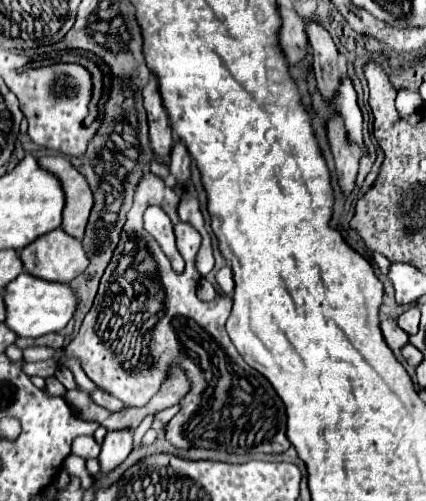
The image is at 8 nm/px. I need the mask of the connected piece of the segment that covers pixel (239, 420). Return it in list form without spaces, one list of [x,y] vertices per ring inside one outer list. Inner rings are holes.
[[[146,173],[136,187],[134,205],[128,211],[128,221],[122,231],[122,239],[114,251],[114,257],[100,281],[98,295],[94,299],[92,309],[82,321],[78,335],[64,347],[66,357],[76,357],[84,373],[92,379],[92,383],[124,401],[128,407],[144,407],[150,397],[160,389],[164,379],[170,377],[172,367],[182,367],[190,381],[190,391],[180,399],[180,411],[166,425],[166,439],[180,451],[188,451],[192,447],[198,449],[216,449],[234,455],[246,453],[284,453],[290,447],[286,437],[286,413],[284,403],[276,395],[274,387],[246,361],[240,357],[236,347],[232,345],[224,325],[232,311],[232,299],[228,295],[218,295],[212,303],[204,303],[196,297],[196,285],[200,273],[194,269],[194,257],[200,249],[200,233],[178,219],[176,213],[178,195],[172,187],[168,187],[160,177]],[[158,205],[172,219],[176,229],[176,241],[180,253],[186,261],[186,269],[182,275],[176,275],[164,257],[158,243],[144,231],[142,215],[146,207]]]

